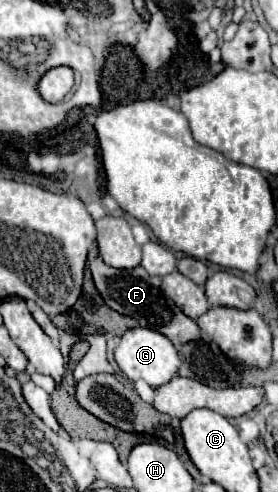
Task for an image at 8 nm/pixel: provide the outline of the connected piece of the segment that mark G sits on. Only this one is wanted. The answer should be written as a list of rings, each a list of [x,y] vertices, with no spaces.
[[[129,328],[123,336],[121,336],[121,342],[119,346],[115,348],[115,362],[119,366],[119,370],[129,378],[129,380],[145,380],[149,386],[161,386],[165,382],[169,382],[177,370],[179,370],[179,354],[175,350],[175,346],[171,344],[171,340],[161,334],[161,332],[155,332],[151,328]]]

